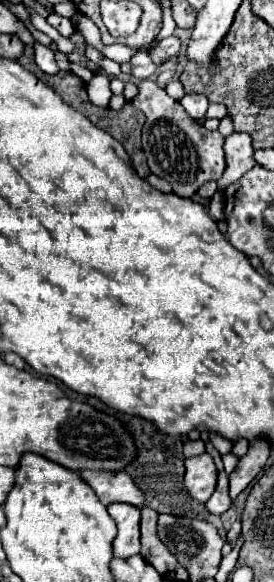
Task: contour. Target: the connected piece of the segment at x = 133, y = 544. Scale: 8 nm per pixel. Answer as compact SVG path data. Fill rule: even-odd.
M112 503L108 507L110 517L118 525L118 535L114 539L114 557L128 559L140 553L140 511L126 503Z

